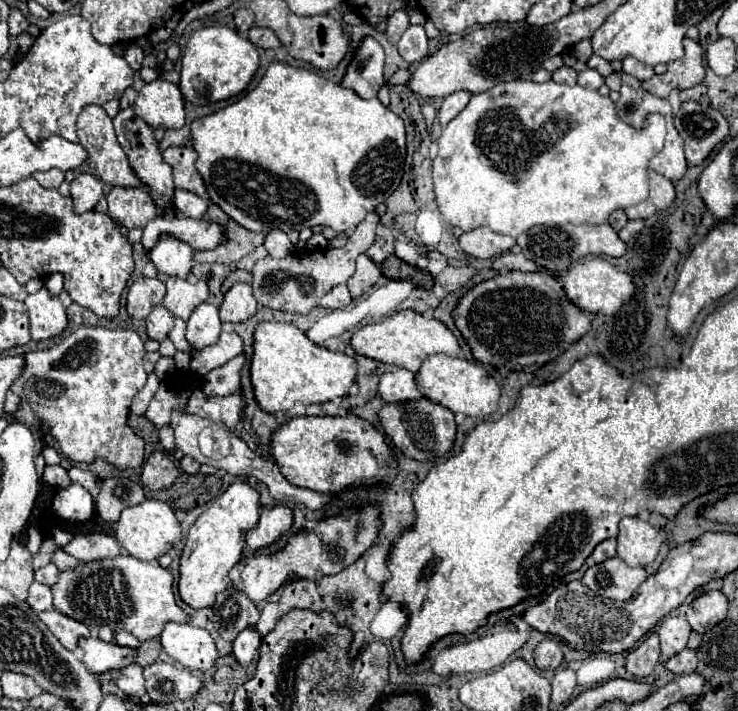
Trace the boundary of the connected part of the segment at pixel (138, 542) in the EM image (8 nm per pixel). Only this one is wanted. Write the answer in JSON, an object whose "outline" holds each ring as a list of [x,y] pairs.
{"outline":[[[144,500],[136,506],[124,508],[120,514],[120,520],[114,524],[114,528],[116,528],[114,536],[120,542],[120,546],[142,562],[152,562],[156,558],[160,558],[182,538],[180,522],[176,520],[174,510],[166,502],[160,502],[160,500]]]}

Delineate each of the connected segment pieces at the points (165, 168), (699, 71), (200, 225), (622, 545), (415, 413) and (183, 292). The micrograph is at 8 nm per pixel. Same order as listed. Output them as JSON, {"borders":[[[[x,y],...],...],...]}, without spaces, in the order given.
{"borders":[[[[126,108],[126,110],[120,110],[118,116],[114,118],[114,130],[116,130],[118,142],[124,148],[124,152],[126,152],[126,140],[130,140],[130,150],[126,152],[128,160],[130,160],[130,166],[136,172],[136,176],[140,178],[140,182],[148,186],[148,192],[154,198],[154,202],[158,206],[162,206],[164,210],[170,208],[172,206],[172,190],[174,190],[172,168],[170,168],[170,164],[166,164],[162,160],[158,142],[156,142],[154,134],[152,134],[152,126],[148,126],[140,116],[136,116],[132,108]]],[[[684,38],[684,56],[668,64],[668,72],[642,82],[642,88],[658,98],[668,98],[672,90],[694,88],[704,80],[704,60],[698,42]]],[[[182,214],[176,218],[156,216],[150,220],[142,234],[144,248],[154,248],[160,234],[172,234],[174,238],[190,244],[194,250],[214,250],[220,242],[224,242],[224,226],[220,226],[220,222],[208,222],[202,218],[192,220]]],[[[636,516],[620,520],[620,532],[616,540],[618,540],[618,556],[628,566],[652,564],[662,544],[658,530]]],[[[428,398],[420,400],[408,400],[400,404],[384,404],[380,410],[380,424],[390,438],[390,442],[402,450],[404,456],[414,460],[438,460],[442,458],[454,442],[456,436],[456,422],[454,414],[440,406],[430,402]]],[[[176,276],[166,278],[166,296],[162,306],[174,316],[188,320],[192,310],[208,298],[210,290],[204,280],[182,280]]]]}

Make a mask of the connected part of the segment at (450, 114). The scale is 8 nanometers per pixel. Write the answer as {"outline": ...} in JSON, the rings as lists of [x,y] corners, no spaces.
{"outline":[[[454,92],[454,94],[446,96],[444,102],[442,102],[442,106],[440,106],[440,110],[438,110],[440,124],[446,126],[452,118],[456,118],[466,108],[466,104],[470,102],[470,98],[472,98],[472,94],[468,94],[468,92]]]}

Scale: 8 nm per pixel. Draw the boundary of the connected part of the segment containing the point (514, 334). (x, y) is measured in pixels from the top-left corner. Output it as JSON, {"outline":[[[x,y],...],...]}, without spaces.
{"outline":[[[506,272],[490,280],[484,280],[474,288],[470,288],[460,298],[452,316],[462,338],[468,342],[474,360],[496,368],[506,366],[510,370],[516,370],[520,366],[534,366],[534,364],[540,368],[548,360],[562,354],[572,342],[576,342],[580,336],[584,336],[590,330],[590,316],[566,298],[558,278],[552,278],[542,272],[532,272],[532,274]]]}

